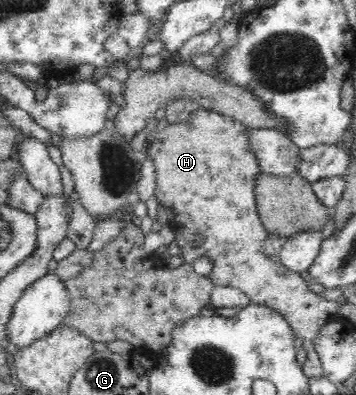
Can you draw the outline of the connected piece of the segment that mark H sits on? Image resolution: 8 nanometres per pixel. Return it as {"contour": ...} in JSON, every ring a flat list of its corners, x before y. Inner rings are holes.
{"contour":[[204,107,197,113,191,113,184,121,170,122,168,127,157,133,149,145,156,172,154,195,160,204,172,208,175,219,171,229,176,233,176,243,182,250,180,257,185,264,192,265,200,257,212,259,213,268,208,277,215,286,240,289,250,297,251,303,268,306,282,315,292,326,295,337,302,338,303,348,308,352,303,363,304,372,309,379,322,379,324,368,314,350,312,340,320,333,320,329,338,318,340,304,336,300,328,301,320,294,310,291,310,287,299,274,291,273,278,258,267,256,265,253,264,243,270,234,265,229,256,203,256,179,263,171,260,169,259,157,252,149,247,129,232,116],[196,233,204,235,206,239,206,243,200,249,190,247]]}

